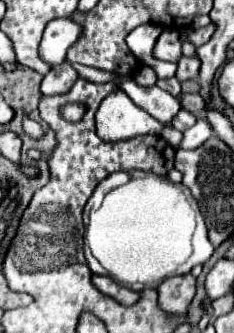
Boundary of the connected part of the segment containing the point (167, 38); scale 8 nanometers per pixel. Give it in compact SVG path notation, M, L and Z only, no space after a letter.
M176 29L162 31L162 35L158 37L158 41L154 45L154 57L162 59L162 61L172 61L172 63L176 63L182 57L182 47L180 47Z

